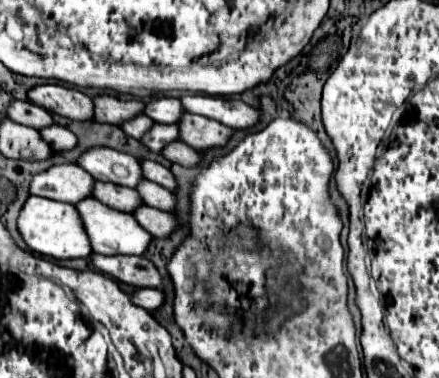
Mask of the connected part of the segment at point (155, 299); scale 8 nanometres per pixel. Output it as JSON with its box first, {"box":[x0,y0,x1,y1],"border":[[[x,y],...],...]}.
{"box":[131,287,163,311],"border":[[[137,287],[131,293],[131,301],[137,307],[143,307],[147,311],[153,311],[153,309],[157,309],[157,307],[163,305],[163,293],[159,289],[151,289],[151,287]]]}

